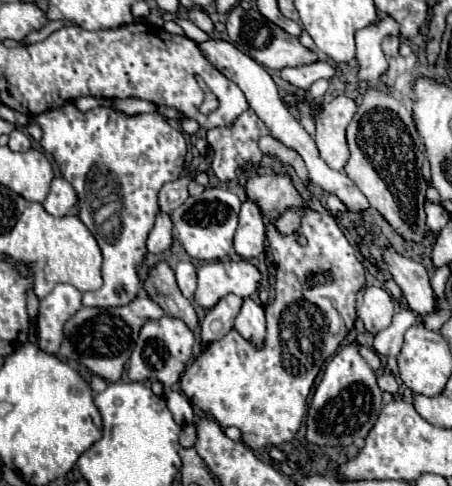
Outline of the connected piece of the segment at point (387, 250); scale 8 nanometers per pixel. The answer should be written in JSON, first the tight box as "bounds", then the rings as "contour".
{"bounds":[380,245,436,315],"contour":[[[390,245],[382,247],[380,251],[382,251],[382,261],[388,265],[392,279],[400,285],[410,309],[416,311],[418,315],[432,313],[436,309],[436,299],[424,265],[396,253]]]}

